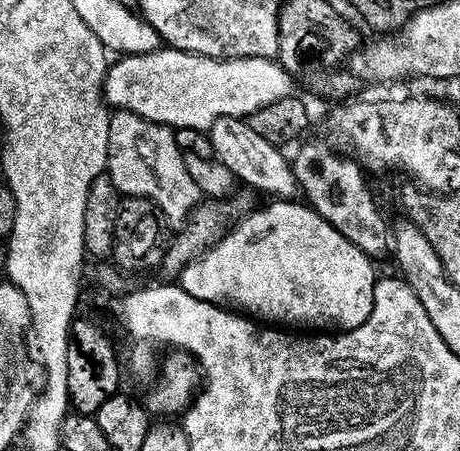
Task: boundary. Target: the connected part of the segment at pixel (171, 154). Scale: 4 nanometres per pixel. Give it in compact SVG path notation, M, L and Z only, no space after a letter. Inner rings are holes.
M115 110L109 120L107 177L113 180L120 195L128 198L148 198L161 208L168 227L179 228L199 205L201 195L197 184L185 169L184 153L175 139L175 130L145 120L128 110Z

